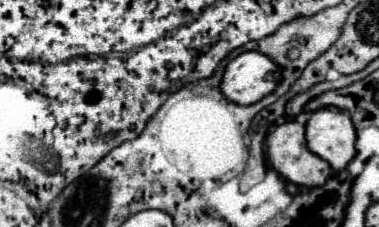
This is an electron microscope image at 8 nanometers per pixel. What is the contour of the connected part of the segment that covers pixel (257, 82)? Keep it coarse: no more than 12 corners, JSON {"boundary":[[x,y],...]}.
{"boundary":[[259,51],[227,65],[221,91],[251,105],[269,95],[281,67]]}

